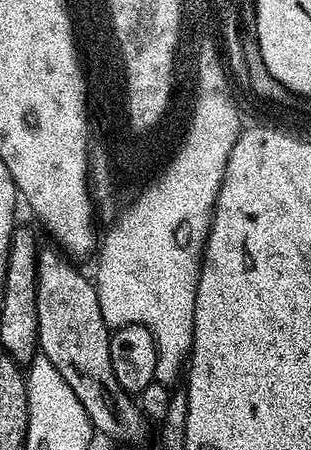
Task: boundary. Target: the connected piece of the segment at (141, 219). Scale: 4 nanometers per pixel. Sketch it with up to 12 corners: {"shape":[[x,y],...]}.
{"shape":[[202,102],[166,178],[103,239],[106,326],[168,388],[194,346],[202,237],[240,123]]}

